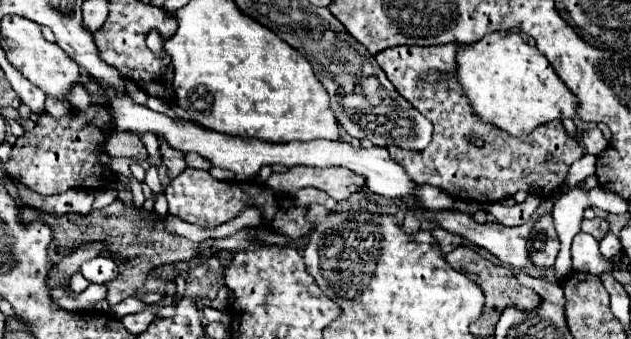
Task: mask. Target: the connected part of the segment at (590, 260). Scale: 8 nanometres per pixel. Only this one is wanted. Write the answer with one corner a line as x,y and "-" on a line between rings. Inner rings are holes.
578,232
572,242
572,262
574,270
588,274
604,274
608,268
614,268
614,260
606,260
600,254
598,240
586,232

